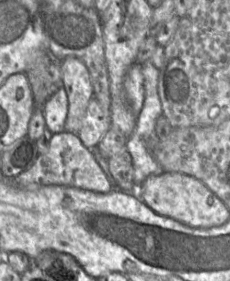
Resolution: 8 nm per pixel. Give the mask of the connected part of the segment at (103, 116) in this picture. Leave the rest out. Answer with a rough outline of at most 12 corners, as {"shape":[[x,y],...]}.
{"shape":[[93,97],[77,133],[93,148],[111,127],[110,111]]}

